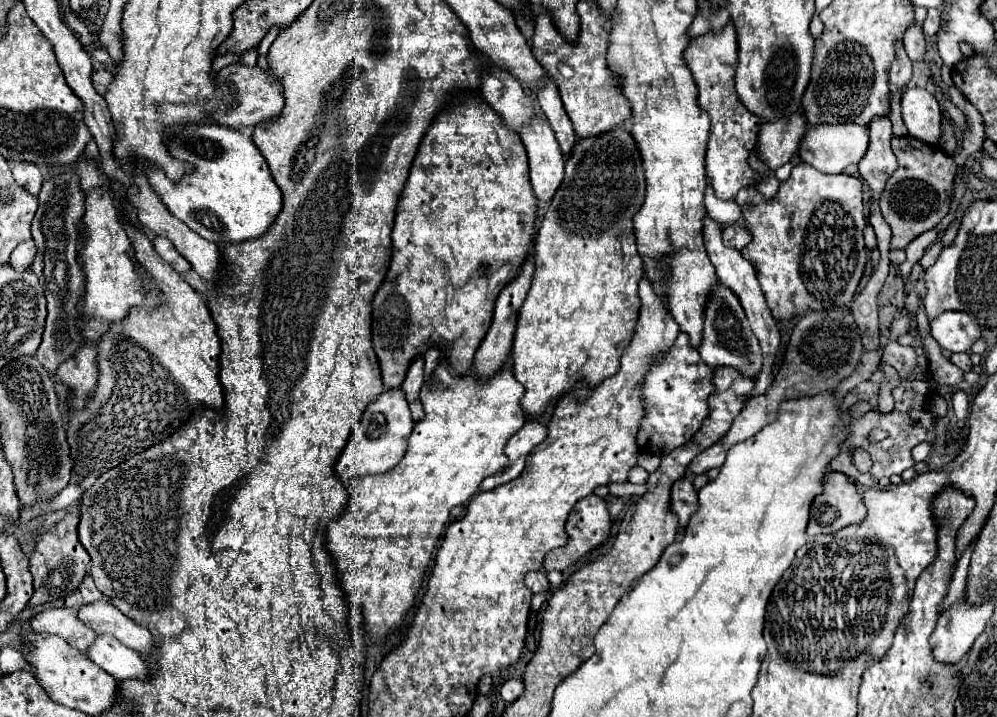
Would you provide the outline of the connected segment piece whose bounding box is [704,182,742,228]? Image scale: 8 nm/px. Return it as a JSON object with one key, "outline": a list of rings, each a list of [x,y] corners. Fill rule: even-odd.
{"outline":[[[708,182],[708,186],[706,186],[704,204],[706,204],[708,214],[710,214],[722,228],[742,218],[740,206],[738,206],[734,200],[720,200],[720,198],[716,198],[716,194],[714,194],[712,186],[710,186],[710,182]]]}

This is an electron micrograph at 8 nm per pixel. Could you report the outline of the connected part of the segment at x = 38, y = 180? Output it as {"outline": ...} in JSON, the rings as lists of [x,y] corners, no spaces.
{"outline":[[[12,162],[12,174],[14,174],[14,180],[24,188],[28,190],[30,194],[38,196],[40,188],[42,188],[42,170],[34,164],[28,164],[28,162]]]}

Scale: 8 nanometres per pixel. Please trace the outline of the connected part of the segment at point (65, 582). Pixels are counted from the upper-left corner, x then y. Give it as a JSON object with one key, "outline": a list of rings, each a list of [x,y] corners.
{"outline":[[[68,512],[62,522],[58,522],[48,534],[44,534],[40,538],[36,550],[32,552],[30,572],[34,576],[34,596],[28,602],[30,608],[72,594],[78,588],[78,584],[82,582],[82,578],[86,576],[90,556],[78,540],[76,526],[78,526],[78,512]]]}

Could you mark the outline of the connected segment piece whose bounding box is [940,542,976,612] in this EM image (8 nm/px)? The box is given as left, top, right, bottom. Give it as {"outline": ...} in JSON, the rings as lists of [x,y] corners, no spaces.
{"outline":[[[970,542],[970,544],[966,546],[966,550],[962,552],[962,556],[958,558],[956,568],[954,568],[954,574],[952,574],[950,588],[948,588],[948,596],[946,596],[946,600],[940,604],[940,612],[944,612],[950,604],[954,604],[956,600],[960,600],[960,598],[964,596],[966,576],[968,576],[968,566],[970,566],[970,556],[972,556],[972,552],[974,552],[974,546],[976,546],[976,542]]]}

